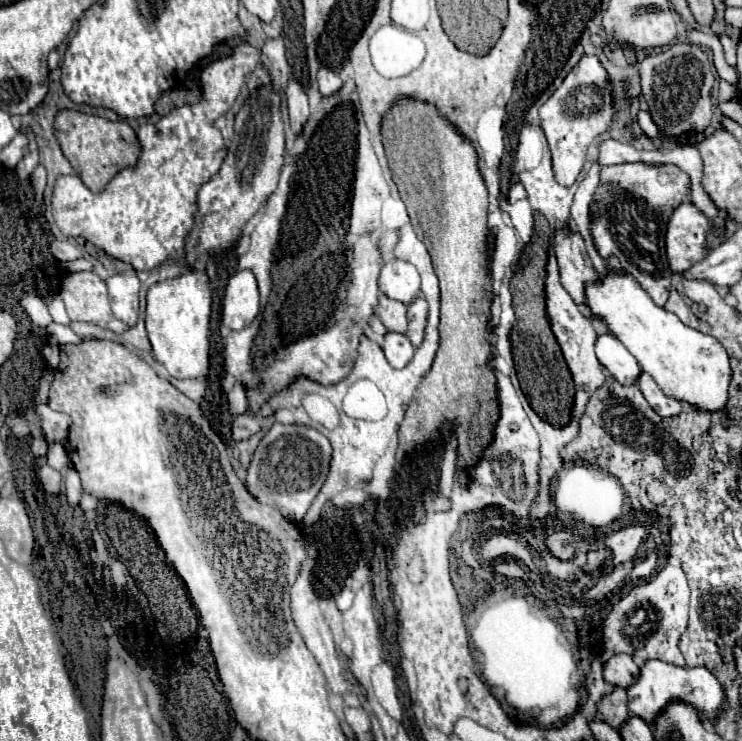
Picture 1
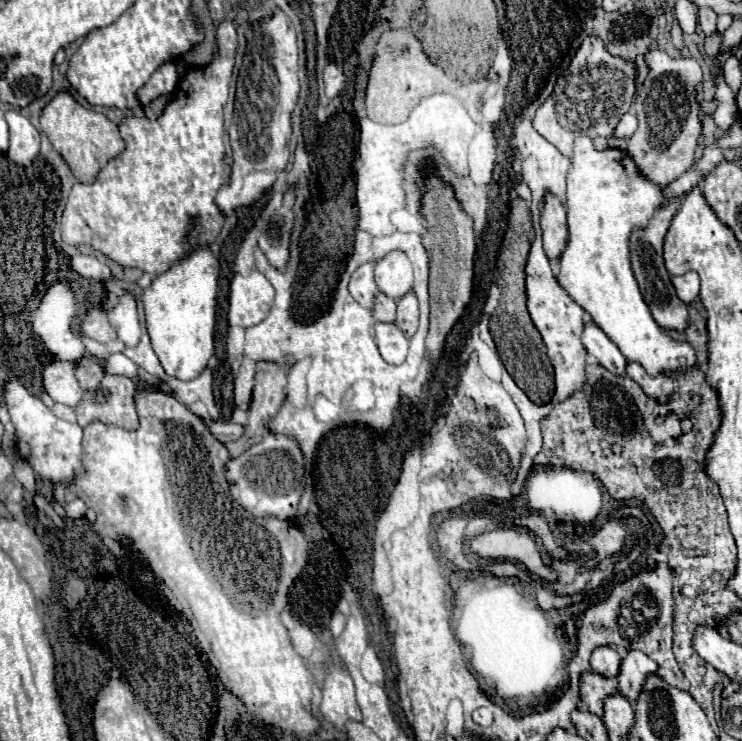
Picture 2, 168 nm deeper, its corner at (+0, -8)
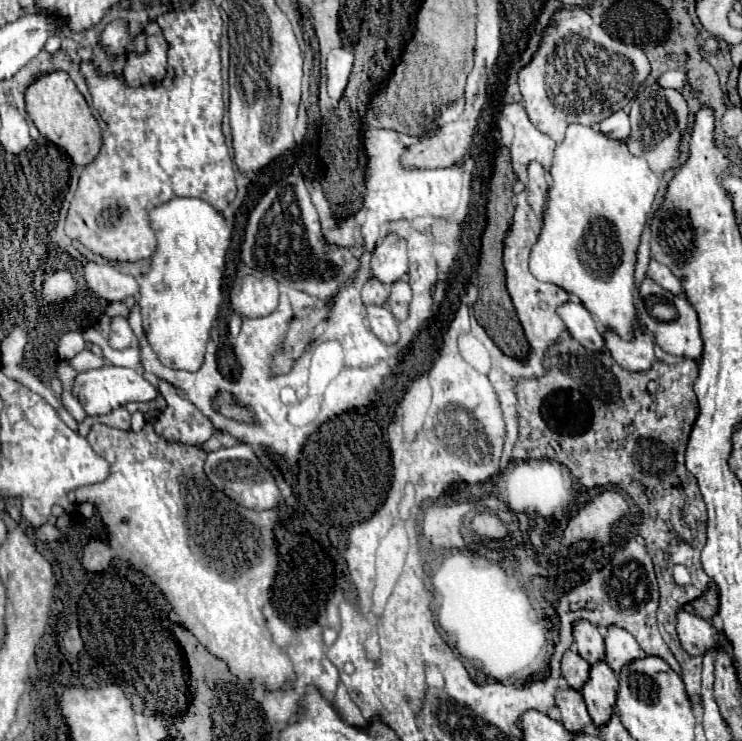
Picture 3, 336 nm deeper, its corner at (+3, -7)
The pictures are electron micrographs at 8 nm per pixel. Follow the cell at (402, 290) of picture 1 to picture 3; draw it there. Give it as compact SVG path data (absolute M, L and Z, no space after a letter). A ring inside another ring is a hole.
M387 234L373 250L371 270L383 284L393 284L407 274L407 244L397 234Z

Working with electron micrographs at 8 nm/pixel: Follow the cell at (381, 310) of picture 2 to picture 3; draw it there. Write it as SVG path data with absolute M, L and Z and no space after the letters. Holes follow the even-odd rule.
M369 278L361 288L363 304L385 304L389 298L389 286L381 284L377 278Z

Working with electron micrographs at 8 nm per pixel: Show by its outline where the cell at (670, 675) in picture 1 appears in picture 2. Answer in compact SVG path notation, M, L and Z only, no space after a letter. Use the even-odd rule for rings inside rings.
M628 651L628 657L620 665L620 675L618 675L618 685L620 693L628 697L628 701L636 701L640 695L640 689L644 689L644 681L648 675L656 675L658 665L644 653L640 651Z

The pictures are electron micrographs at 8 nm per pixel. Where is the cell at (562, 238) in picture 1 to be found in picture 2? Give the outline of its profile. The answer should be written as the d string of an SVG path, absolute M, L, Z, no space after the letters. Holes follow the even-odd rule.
M548 195L542 209L542 231L544 231L544 251L550 261L558 261L560 253L564 253L564 245L568 245L568 223L564 205Z

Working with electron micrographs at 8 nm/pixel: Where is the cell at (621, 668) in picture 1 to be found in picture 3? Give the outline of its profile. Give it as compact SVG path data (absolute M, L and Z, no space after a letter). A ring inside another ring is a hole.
M575 620L573 622L573 638L577 644L577 652L589 664L605 658L605 642L599 634L599 628L589 624L589 620Z

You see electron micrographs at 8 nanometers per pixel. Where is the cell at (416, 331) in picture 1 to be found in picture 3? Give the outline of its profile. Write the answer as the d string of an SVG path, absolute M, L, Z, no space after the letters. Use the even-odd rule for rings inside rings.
M397 280L397 284L391 284L391 294L389 294L387 304L397 320L407 318L409 302L411 302L411 286L405 280Z

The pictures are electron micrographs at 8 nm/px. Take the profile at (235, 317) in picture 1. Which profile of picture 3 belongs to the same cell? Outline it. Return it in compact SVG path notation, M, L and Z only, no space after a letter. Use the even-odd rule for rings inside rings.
M243 266L231 286L231 306L243 318L271 314L279 304L277 280Z

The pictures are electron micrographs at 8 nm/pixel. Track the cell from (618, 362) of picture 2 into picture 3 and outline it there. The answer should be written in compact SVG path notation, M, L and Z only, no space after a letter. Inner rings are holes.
M565 302L557 308L557 314L561 316L561 320L565 322L569 334L583 344L587 350L591 352L599 352L603 350L603 334L597 326L597 322L593 320L593 316L587 312L587 308L581 302Z

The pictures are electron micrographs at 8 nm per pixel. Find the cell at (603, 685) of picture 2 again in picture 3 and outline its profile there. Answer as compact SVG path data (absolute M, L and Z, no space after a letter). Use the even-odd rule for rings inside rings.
M567 650L561 658L561 676L575 690L581 690L589 676L589 662L585 662L575 650Z

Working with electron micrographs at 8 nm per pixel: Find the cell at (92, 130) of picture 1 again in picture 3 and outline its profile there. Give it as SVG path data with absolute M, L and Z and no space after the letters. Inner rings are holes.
M57 70L37 76L25 90L25 104L27 104L27 114L41 132L41 136L61 146L71 156L73 164L87 166L89 162L95 160L101 148L101 130L85 98L79 94L75 82L69 78L67 72Z

